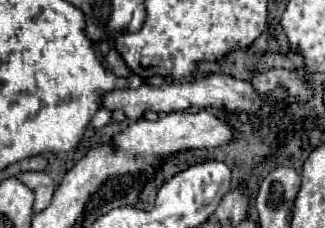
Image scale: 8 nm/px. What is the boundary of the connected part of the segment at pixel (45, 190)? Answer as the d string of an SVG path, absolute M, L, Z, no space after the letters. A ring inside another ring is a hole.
M39 171L39 173L19 173L19 179L31 187L31 191L35 193L35 211L45 209L51 203L53 191L55 191L55 181L49 173Z

